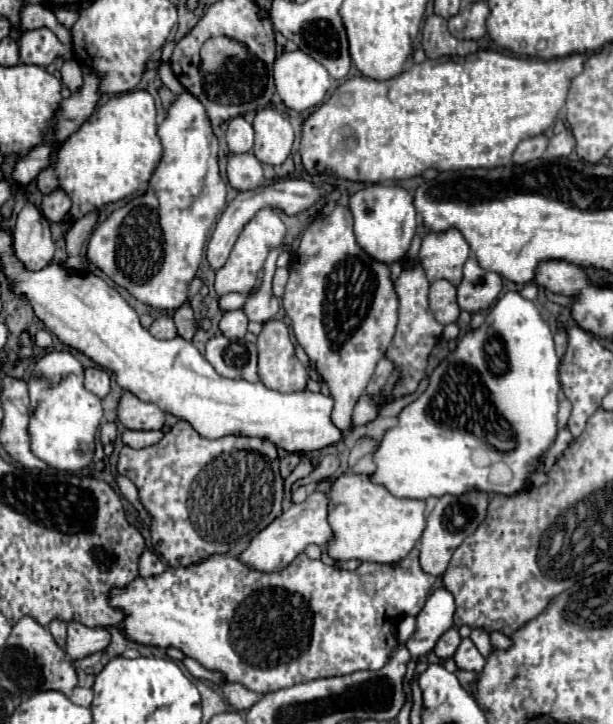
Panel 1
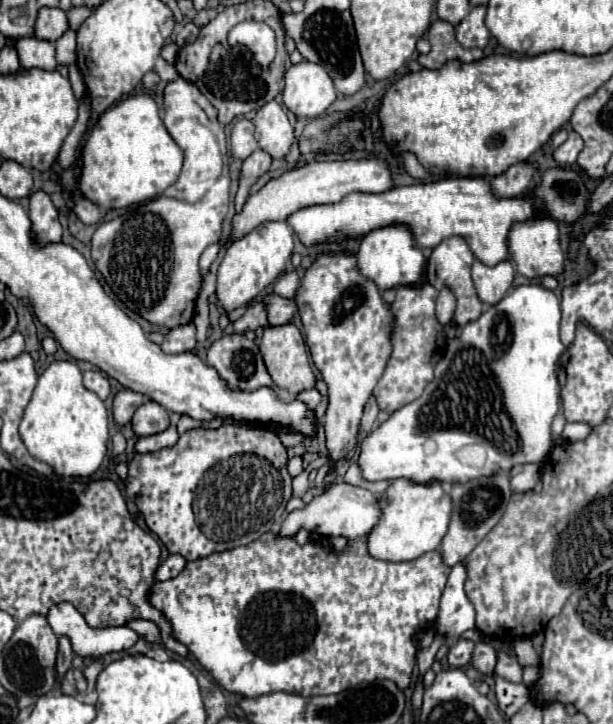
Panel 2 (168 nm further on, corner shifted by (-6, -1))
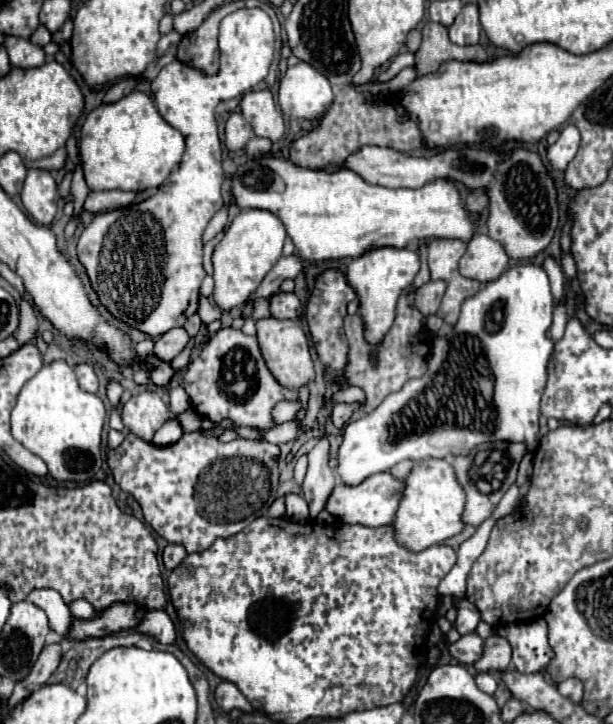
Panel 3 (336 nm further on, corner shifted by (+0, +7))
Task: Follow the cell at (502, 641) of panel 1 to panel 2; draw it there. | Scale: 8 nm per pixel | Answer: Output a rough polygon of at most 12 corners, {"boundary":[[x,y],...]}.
{"boundary":[[529,638],[514,641],[516,659],[521,667],[539,663]]}

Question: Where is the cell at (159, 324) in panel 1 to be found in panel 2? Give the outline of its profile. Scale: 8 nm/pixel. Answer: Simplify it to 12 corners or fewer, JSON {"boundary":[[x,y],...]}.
{"boundary":[[193,324],[171,328],[161,350],[183,354],[195,348]]}

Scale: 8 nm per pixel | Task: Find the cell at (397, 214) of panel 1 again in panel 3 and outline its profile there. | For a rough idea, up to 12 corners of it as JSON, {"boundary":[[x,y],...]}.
{"boundary":[[373,248],[347,266],[365,338],[381,342],[421,266],[409,248]]}

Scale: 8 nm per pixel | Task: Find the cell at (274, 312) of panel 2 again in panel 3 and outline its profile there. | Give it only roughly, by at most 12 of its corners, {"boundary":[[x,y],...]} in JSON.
{"boundary":[[293,292],[271,298],[271,316],[285,320],[303,314]]}

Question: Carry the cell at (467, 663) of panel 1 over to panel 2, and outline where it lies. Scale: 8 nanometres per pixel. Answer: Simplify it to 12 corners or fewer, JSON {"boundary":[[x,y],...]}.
{"boundary":[[477,642],[473,666],[491,676],[497,650],[487,642]]}

